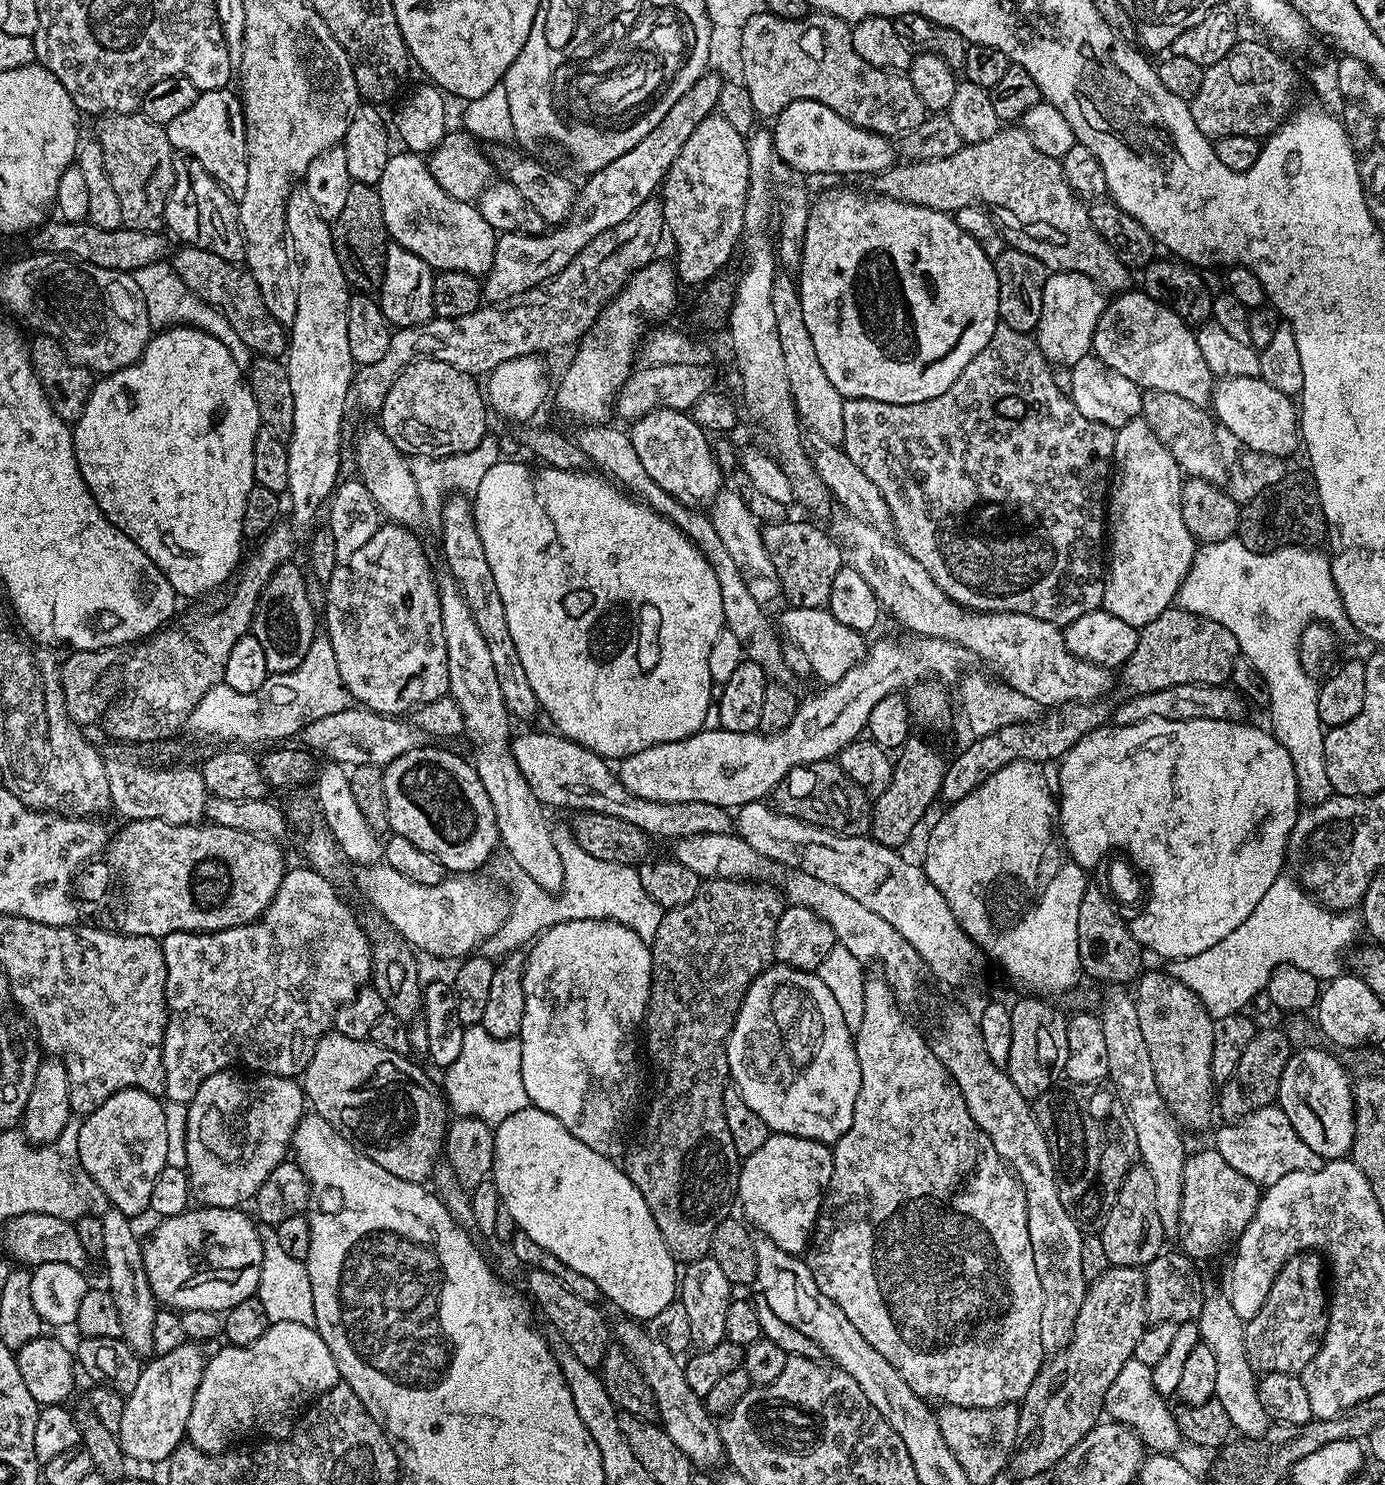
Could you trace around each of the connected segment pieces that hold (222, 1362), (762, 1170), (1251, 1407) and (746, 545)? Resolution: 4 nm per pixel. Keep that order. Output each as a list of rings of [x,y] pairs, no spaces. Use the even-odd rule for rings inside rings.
[[[298,1322],[269,1323],[266,1334],[245,1348],[224,1346],[221,1352],[207,1357],[202,1380],[192,1399],[187,1439],[195,1448],[209,1454],[219,1454],[229,1447],[231,1440],[244,1436],[257,1428],[268,1438],[284,1438],[291,1433],[294,1421],[307,1409],[316,1397],[341,1383],[340,1371],[330,1354],[330,1346],[322,1342],[313,1326],[301,1326]]]
[[[777,1132],[770,1134],[762,1147],[754,1150],[754,1154],[743,1157],[740,1165],[740,1177],[736,1187],[738,1208],[741,1208],[743,1219],[763,1239],[774,1242],[774,1246],[782,1246],[782,1250],[803,1253],[812,1238],[812,1229],[816,1226],[816,1216],[820,1212],[820,1204],[824,1200],[824,1193],[828,1190],[828,1183],[832,1177],[832,1148],[820,1144],[817,1140],[798,1138],[790,1134]]]
[[[1208,1294],[1205,1295],[1202,1314],[1198,1323],[1200,1325],[1201,1341],[1206,1346],[1210,1346],[1211,1352],[1214,1353],[1214,1367],[1218,1369],[1214,1373],[1214,1390],[1216,1391],[1214,1399],[1222,1402],[1222,1407],[1226,1409],[1226,1415],[1230,1417],[1233,1429],[1241,1437],[1259,1438],[1264,1436],[1270,1426],[1270,1421],[1266,1410],[1262,1410],[1262,1402],[1258,1402],[1258,1373],[1250,1366],[1250,1358],[1246,1358],[1245,1320],[1238,1318],[1234,1306],[1230,1306],[1227,1295],[1212,1296],[1212,1294]]]
[[[723,489],[712,501],[708,515],[756,602],[768,606],[776,598],[778,600],[782,594],[781,579],[778,578],[774,562],[766,553],[763,525],[750,513],[750,508],[746,506],[743,495],[739,491]]]

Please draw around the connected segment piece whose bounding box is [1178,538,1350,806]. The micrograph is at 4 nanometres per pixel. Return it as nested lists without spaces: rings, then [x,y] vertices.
[[[1239,538],[1214,542],[1213,544],[1200,544],[1196,550],[1196,557],[1192,560],[1192,568],[1188,571],[1186,578],[1182,582],[1178,597],[1179,607],[1186,609],[1187,612],[1205,616],[1222,626],[1226,626],[1226,630],[1230,630],[1230,634],[1236,636],[1243,659],[1249,660],[1258,670],[1258,674],[1262,674],[1262,678],[1266,678],[1266,686],[1270,686],[1270,702],[1267,707],[1272,711],[1270,731],[1279,744],[1286,746],[1286,754],[1290,754],[1290,762],[1294,762],[1294,774],[1298,778],[1298,794],[1300,795],[1301,805],[1304,806],[1326,802],[1334,793],[1330,786],[1330,777],[1326,775],[1326,750],[1324,749],[1324,733],[1326,729],[1318,718],[1318,694],[1320,690],[1317,681],[1312,681],[1315,679],[1305,672],[1300,661],[1300,639],[1306,630],[1306,626],[1310,626],[1314,621],[1326,624],[1329,628],[1340,634],[1343,634],[1346,630],[1349,631],[1350,628],[1348,616],[1344,613],[1344,607],[1342,606],[1342,598],[1334,586],[1331,559],[1325,553],[1323,556],[1322,553],[1316,551],[1320,550],[1313,550],[1312,548],[1282,548],[1279,552],[1255,552],[1247,548]]]

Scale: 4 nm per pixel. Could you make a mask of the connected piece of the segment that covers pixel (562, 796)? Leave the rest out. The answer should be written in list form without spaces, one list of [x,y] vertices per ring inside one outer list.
[[[524,732],[521,736],[519,733],[511,741],[510,747],[518,770],[526,782],[530,782],[530,790],[534,790],[541,804],[549,809],[572,808],[582,812],[610,814],[638,826],[638,830],[650,838],[665,836],[669,842],[694,834],[722,834],[729,831],[729,809],[706,802],[650,802],[646,798],[638,798],[630,794],[626,786],[622,786],[613,765],[604,757],[564,736],[548,732]]]

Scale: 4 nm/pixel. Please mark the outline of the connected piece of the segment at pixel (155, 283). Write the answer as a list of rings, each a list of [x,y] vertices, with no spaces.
[[[141,270],[135,273],[138,290],[142,290],[142,298],[146,302],[146,310],[153,329],[163,330],[173,326],[200,328],[203,332],[209,332],[214,338],[218,338],[218,342],[222,342],[222,346],[226,346],[226,350],[230,350],[230,358],[234,358],[234,362],[238,362],[240,368],[247,369],[254,359],[254,354],[248,349],[246,342],[242,342],[242,338],[238,338],[234,326],[230,326],[230,322],[226,322],[224,315],[206,301],[199,300],[186,286],[186,282],[182,282],[182,278],[178,278],[175,272],[171,270],[156,271],[160,270]]]

